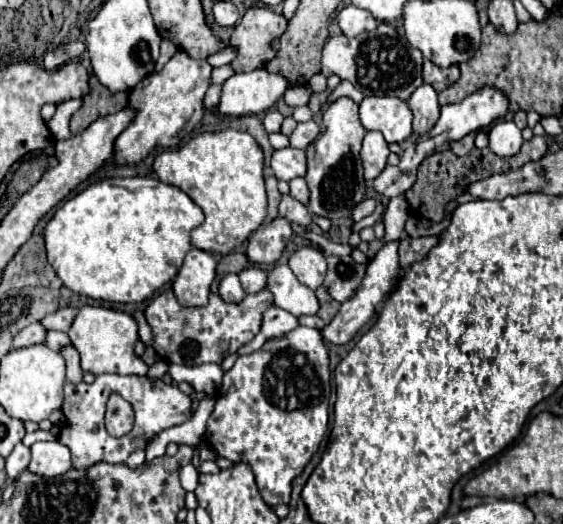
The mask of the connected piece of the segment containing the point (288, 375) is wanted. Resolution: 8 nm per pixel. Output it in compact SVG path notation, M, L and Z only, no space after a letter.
M299 325L297 329L285 333L283 337L277 337L277 339L269 339L269 343L265 343L265 347L261 347L259 351L253 351L249 355L239 355L235 365L225 371L223 375L223 385L217 393L217 403L215 403L215 409L207 421L207 433L205 433L205 443L209 443L219 457L225 457L225 459L231 459L233 463L247 463L251 465L253 473L255 473L255 483L257 483L257 489L261 493L263 499L267 499L265 503L267 505L279 505L279 503L289 503L289 495L291 495L291 481L303 471L303 467L311 461L311 457L317 453L319 449L319 443L323 439L323 435L327 433L327 419L329 419L329 393L331 393L331 387L329 387L329 351L327 351L327 345L325 341L321 339L321 333L317 329L311 329L311 327L303 327Z

